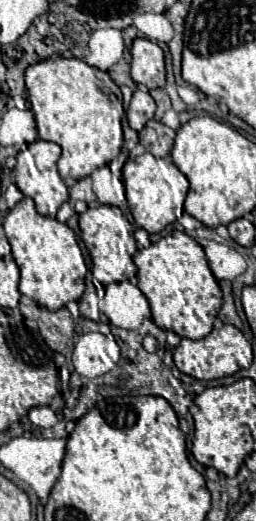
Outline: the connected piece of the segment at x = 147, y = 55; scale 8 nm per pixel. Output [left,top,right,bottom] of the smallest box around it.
[130,38,166,88]

